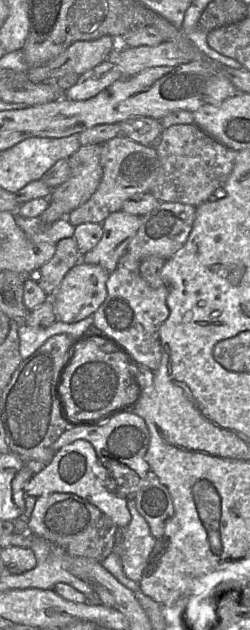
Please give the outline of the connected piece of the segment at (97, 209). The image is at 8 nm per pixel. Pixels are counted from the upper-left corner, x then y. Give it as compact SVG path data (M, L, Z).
M123 135L101 145L100 161L103 175L97 189L86 202L66 216L73 226L83 223L102 224L112 212L121 210L127 198L137 193L149 192L159 175L160 163L155 146L145 146Z

